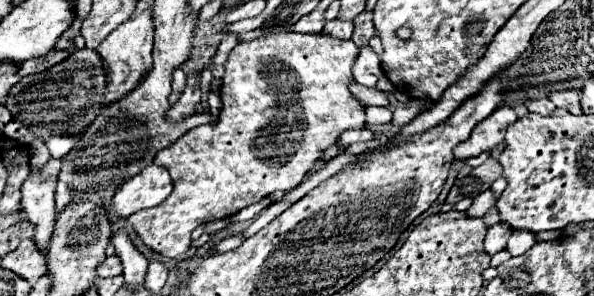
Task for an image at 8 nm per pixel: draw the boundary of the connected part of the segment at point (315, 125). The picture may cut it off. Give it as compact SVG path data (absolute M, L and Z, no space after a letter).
M281 30L278 32L268 33L268 36L262 36L262 38L256 38L256 40L250 40L250 42L238 42L232 52L228 54L226 58L226 64L224 64L224 76L222 76L222 86L220 86L220 98L222 98L222 108L220 108L220 114L218 114L218 120L214 124L202 124L198 128L192 128L188 130L184 136L180 136L174 144L162 148L156 156L154 156L154 164L166 168L172 176L172 182L174 182L174 190L172 194L158 206L154 208L146 208L142 212L136 212L132 216L126 218L126 222L130 226L134 226L136 234L140 236L140 240L154 252L166 256L166 258L178 258L182 254L186 254L190 250L190 234L194 228L198 228L200 224L206 224L206 222L212 222L212 220L222 220L222 218L228 218L236 212L240 212L242 208L262 200L264 196L272 194L272 192L286 192L286 190L292 190L296 188L302 178L316 166L318 158L322 156L322 152L332 146L338 136L344 132L344 130L350 130L350 128L364 128L366 126L366 120L364 120L364 104L358 102L350 90L348 90L348 84L352 82L352 64L354 64L354 58L358 56L358 46L352 42L352 40L338 40L334 36L328 36L328 34L300 34L300 32Z

